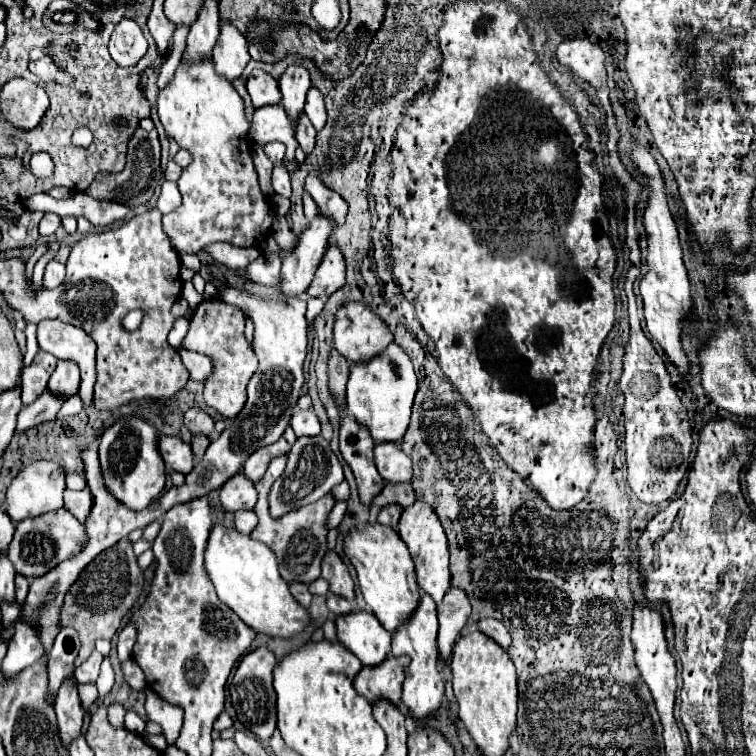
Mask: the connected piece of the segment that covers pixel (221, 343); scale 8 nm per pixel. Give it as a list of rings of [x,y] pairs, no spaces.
[[[202,300],[190,318],[190,330],[182,340],[182,348],[202,350],[214,358],[214,374],[204,384],[204,400],[224,418],[236,418],[246,404],[246,386],[252,374],[258,370],[258,358],[244,338],[244,314],[238,306],[230,306],[222,300]]]

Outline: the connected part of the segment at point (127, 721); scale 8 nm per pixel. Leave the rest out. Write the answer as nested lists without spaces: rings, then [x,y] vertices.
[[[128,710],[124,717],[124,727],[130,732],[142,734],[146,726],[146,722],[142,720],[134,711]]]

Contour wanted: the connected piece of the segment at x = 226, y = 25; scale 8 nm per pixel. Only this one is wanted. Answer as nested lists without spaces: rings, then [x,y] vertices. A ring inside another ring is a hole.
[[[230,20],[220,22],[220,36],[212,50],[212,58],[218,68],[218,74],[222,74],[230,82],[234,78],[240,78],[244,66],[250,62],[246,38]]]

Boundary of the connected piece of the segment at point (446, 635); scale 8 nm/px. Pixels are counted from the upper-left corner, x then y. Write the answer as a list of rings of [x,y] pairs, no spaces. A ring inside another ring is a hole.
[[[450,588],[444,596],[444,600],[438,604],[438,652],[440,660],[448,662],[454,642],[464,628],[466,620],[470,616],[470,600],[468,594],[460,588]]]

